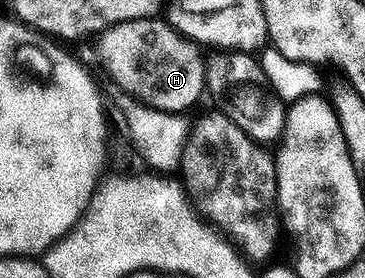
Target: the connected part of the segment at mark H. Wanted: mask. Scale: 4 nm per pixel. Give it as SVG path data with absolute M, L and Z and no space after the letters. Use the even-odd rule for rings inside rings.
M163 17L139 18L138 20L126 20L122 25L111 29L112 40L118 45L115 49L110 48L106 52L106 60L113 64L108 74L111 81L126 91L137 101L144 103L150 108L160 109L162 112L180 114L187 112L200 97L205 97L204 63L205 55L201 47L190 38L185 38L171 22Z

